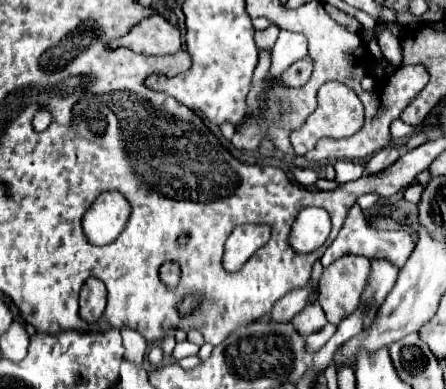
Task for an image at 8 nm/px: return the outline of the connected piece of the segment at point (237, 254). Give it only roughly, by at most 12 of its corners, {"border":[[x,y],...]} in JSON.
{"border":[[268,224],[237,226],[223,266],[237,272],[270,240]]}

